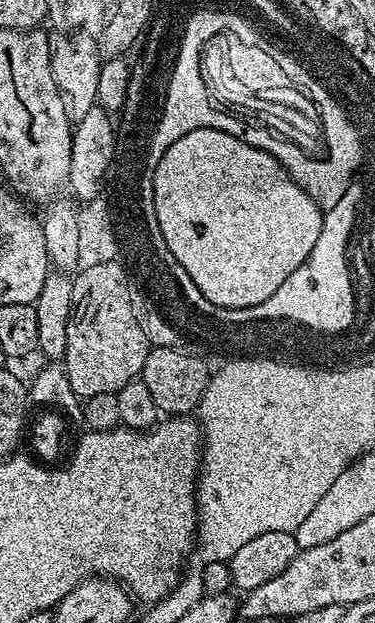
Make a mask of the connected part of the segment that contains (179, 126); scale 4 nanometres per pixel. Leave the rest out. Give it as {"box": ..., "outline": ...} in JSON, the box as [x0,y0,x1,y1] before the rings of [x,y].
{"box":[151,27,250,163],"outline":[[[183,27],[182,41],[180,42],[180,55],[174,58],[174,65],[171,67],[170,76],[172,79],[167,79],[166,89],[171,93],[171,98],[168,101],[167,114],[165,114],[163,122],[160,124],[160,131],[155,136],[155,143],[152,146],[151,160],[156,163],[162,160],[162,156],[166,152],[166,148],[170,148],[170,144],[174,144],[174,140],[182,140],[182,136],[186,136],[186,132],[194,132],[197,128],[214,128],[222,132],[230,132],[230,136],[238,136],[238,140],[247,140],[248,130],[250,130],[250,112],[240,112],[235,114],[232,110],[223,110],[220,106],[215,106],[212,103],[212,98],[208,95],[208,86],[201,74],[200,62],[202,54],[196,50],[196,46],[192,46],[192,30]]]}

